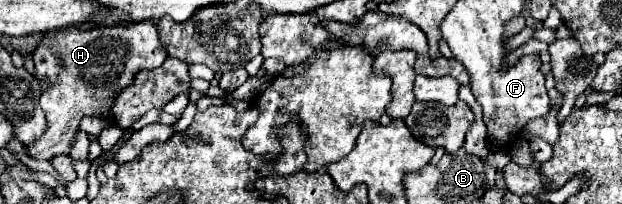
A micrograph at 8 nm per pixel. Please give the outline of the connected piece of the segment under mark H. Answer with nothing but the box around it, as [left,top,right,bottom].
[28,21,166,159]

